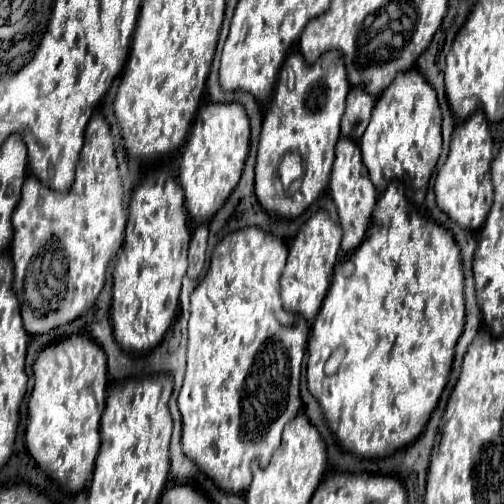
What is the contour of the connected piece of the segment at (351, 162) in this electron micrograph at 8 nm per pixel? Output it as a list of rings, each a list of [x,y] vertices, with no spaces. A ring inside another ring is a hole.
[[[341,139],[337,143],[337,153],[335,153],[335,163],[333,163],[333,173],[329,181],[329,191],[331,197],[337,205],[339,213],[339,223],[343,229],[343,239],[341,239],[341,249],[345,253],[353,253],[357,245],[361,245],[365,231],[369,227],[369,217],[373,213],[373,207],[377,203],[377,191],[369,179],[369,173],[361,161],[361,149],[359,143],[355,141],[345,141]]]

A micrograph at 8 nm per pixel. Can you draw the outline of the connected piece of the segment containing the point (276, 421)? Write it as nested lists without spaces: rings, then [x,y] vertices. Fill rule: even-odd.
[[[249,227],[249,229],[239,229],[237,233],[229,233],[213,251],[211,267],[205,275],[205,279],[197,285],[197,289],[191,295],[191,317],[189,317],[189,337],[187,337],[187,369],[185,369],[185,379],[183,387],[179,393],[179,411],[183,415],[183,453],[199,467],[201,473],[205,473],[213,483],[225,491],[225,493],[235,493],[241,495],[249,489],[251,485],[251,465],[259,463],[265,465],[271,459],[271,453],[279,447],[281,443],[281,433],[283,427],[299,413],[301,409],[301,397],[299,397],[299,377],[301,377],[301,363],[305,357],[305,345],[307,345],[307,325],[301,327],[295,323],[295,315],[285,311],[279,301],[279,279],[283,273],[287,261],[287,243],[279,237],[267,235],[263,229]]]

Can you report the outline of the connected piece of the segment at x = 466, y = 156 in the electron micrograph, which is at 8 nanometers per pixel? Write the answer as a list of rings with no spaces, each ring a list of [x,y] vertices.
[[[477,113],[477,117],[469,117],[469,121],[455,127],[447,161],[443,163],[435,179],[435,197],[437,207],[443,213],[447,213],[447,217],[455,221],[459,227],[465,227],[469,231],[479,231],[483,227],[493,203],[493,185],[489,173],[491,159],[493,141],[489,135],[487,121],[485,117],[481,117],[481,113]]]

